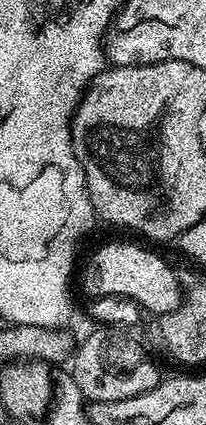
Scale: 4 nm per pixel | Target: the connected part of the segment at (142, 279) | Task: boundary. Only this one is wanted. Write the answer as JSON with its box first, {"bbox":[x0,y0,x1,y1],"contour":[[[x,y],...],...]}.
{"bbox":[81,241,181,315],"contour":[[[113,241],[110,245],[101,245],[89,257],[85,270],[81,273],[81,289],[86,293],[86,298],[94,297],[125,297],[133,301],[142,310],[145,309],[154,315],[169,313],[181,302],[181,285],[177,282],[178,270],[172,269],[163,258],[141,245],[132,245],[129,241]]]}

